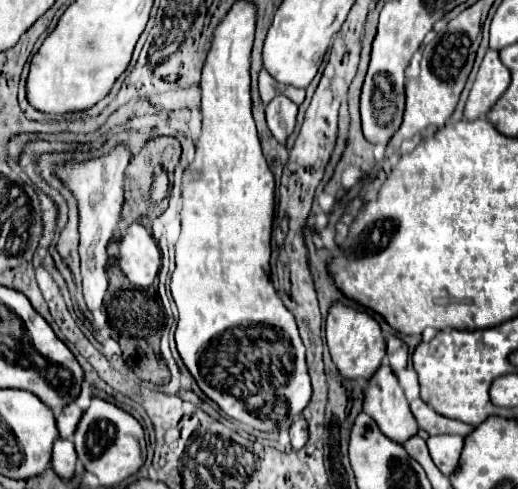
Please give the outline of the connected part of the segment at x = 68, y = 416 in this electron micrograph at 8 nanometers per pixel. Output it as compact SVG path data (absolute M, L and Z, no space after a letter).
M77 404L65 406L57 416L59 434L65 436L65 440L73 440L73 432L77 430L77 420L81 420L81 408Z

